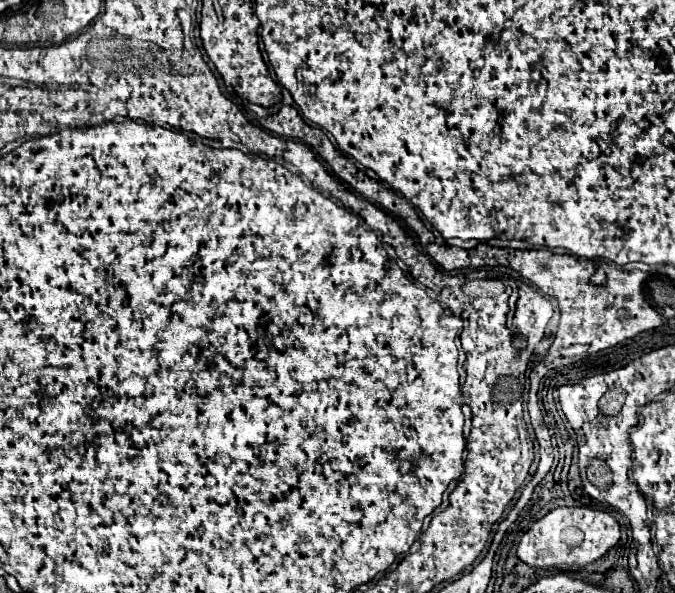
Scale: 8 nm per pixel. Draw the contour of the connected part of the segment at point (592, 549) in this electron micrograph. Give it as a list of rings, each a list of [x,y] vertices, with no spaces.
[[[558,507],[546,513],[522,535],[518,545],[518,557],[526,565],[542,569],[584,567],[608,553],[618,543],[618,539],[620,525],[612,515],[590,507]]]

